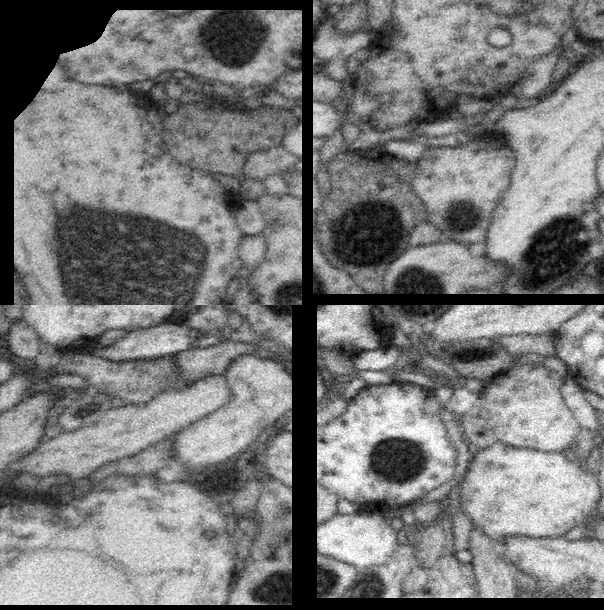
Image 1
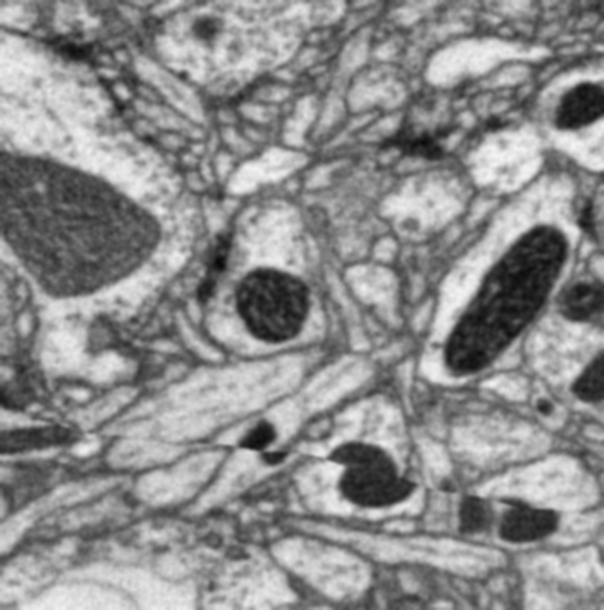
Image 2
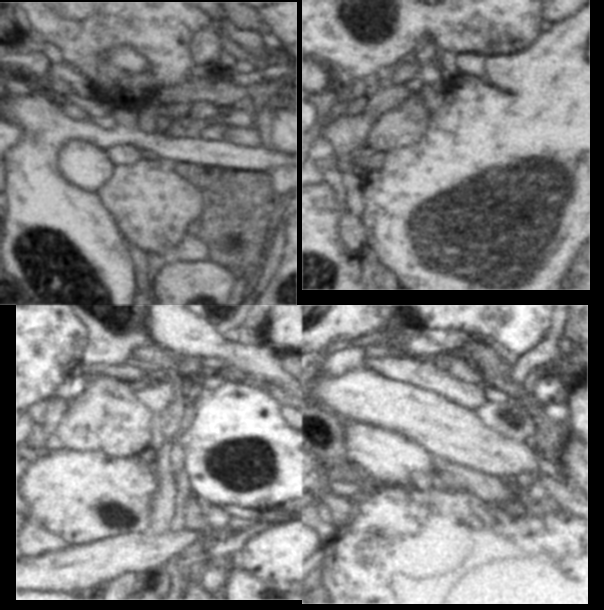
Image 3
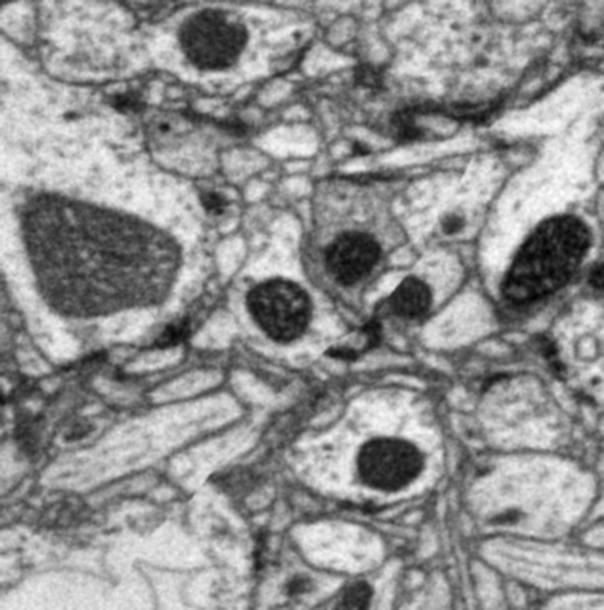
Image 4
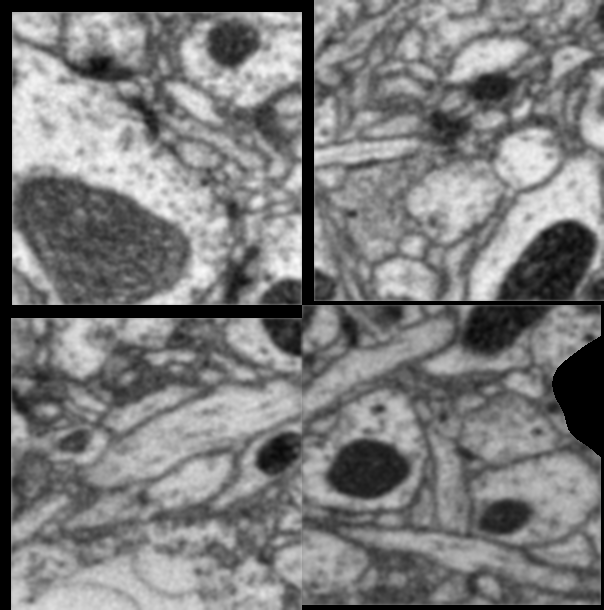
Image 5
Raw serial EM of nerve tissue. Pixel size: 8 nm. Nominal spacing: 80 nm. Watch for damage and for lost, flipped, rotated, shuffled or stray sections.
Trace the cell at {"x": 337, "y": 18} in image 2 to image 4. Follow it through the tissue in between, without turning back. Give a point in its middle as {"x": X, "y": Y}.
{"x": 84, "y": 36}

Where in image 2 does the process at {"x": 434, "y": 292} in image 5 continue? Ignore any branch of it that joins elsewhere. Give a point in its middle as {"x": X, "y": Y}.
{"x": 380, "y": 289}

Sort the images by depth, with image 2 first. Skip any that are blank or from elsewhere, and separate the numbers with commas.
2, 5, 3, 4, 1

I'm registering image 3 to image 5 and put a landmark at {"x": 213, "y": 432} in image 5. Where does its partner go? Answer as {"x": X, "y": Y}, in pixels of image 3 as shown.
{"x": 384, "y": 413}

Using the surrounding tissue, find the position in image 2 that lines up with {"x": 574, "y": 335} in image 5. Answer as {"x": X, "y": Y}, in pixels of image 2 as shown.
{"x": 566, "y": 339}

